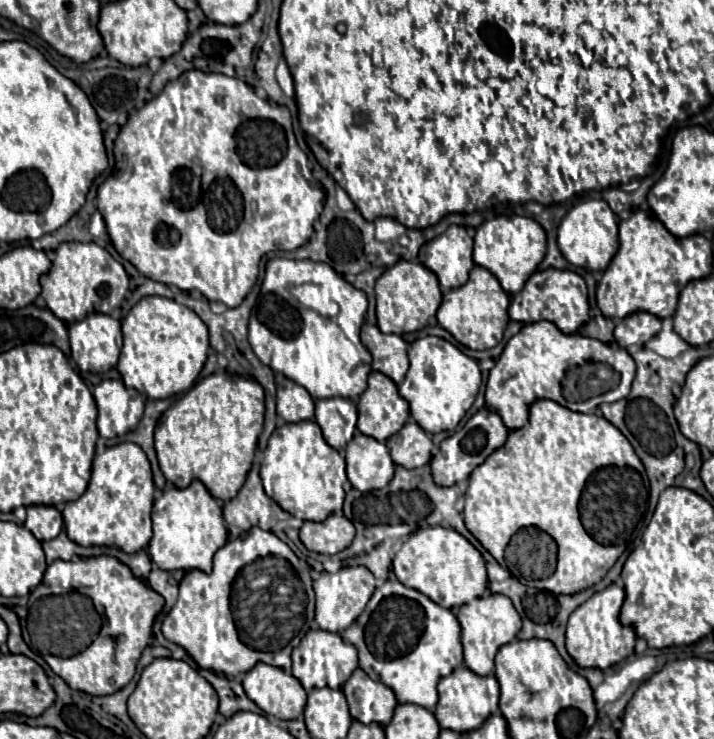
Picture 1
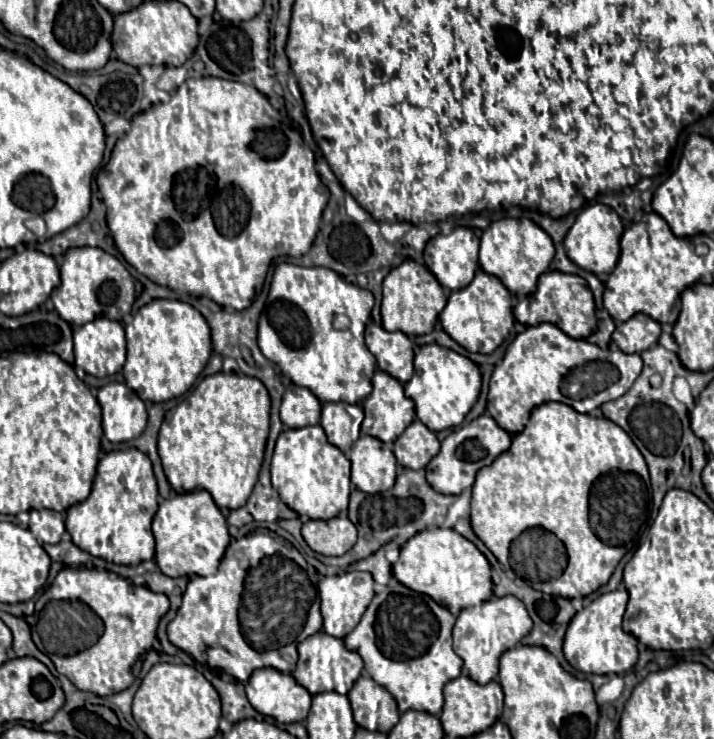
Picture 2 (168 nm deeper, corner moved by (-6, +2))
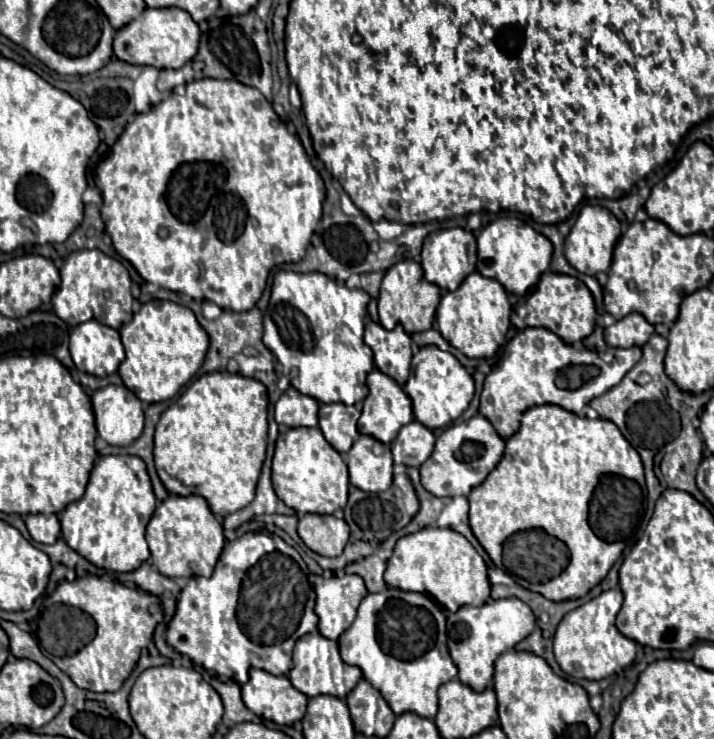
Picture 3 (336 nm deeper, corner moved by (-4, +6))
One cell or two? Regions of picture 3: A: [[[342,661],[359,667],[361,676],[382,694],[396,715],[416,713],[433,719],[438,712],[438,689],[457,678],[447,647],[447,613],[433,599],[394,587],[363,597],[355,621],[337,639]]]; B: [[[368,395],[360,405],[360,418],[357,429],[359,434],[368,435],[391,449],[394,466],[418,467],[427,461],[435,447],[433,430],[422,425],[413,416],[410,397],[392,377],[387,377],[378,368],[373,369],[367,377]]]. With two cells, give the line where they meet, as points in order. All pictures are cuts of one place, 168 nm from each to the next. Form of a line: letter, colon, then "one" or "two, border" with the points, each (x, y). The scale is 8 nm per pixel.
A: one
B: two, border (414, 420), (404, 424), (389, 445)

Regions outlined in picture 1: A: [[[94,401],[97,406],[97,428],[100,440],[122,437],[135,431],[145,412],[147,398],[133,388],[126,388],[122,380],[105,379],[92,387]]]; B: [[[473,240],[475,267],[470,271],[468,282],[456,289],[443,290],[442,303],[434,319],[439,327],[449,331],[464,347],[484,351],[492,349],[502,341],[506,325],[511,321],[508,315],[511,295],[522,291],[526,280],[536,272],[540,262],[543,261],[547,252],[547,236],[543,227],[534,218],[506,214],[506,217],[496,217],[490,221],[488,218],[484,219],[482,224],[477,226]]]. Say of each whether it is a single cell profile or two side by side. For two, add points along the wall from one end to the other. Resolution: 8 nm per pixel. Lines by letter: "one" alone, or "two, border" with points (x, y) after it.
A: one
B: two, border (475, 265), (483, 266), (510, 295)

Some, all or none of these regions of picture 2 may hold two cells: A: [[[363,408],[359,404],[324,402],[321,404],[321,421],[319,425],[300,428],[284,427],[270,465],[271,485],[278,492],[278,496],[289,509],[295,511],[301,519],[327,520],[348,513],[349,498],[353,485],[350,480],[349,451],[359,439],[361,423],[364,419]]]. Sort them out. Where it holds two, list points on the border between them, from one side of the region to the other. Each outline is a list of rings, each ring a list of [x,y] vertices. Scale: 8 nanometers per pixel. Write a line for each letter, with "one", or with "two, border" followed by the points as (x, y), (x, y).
A: two, border (319, 424), (327, 439), (347, 455)

